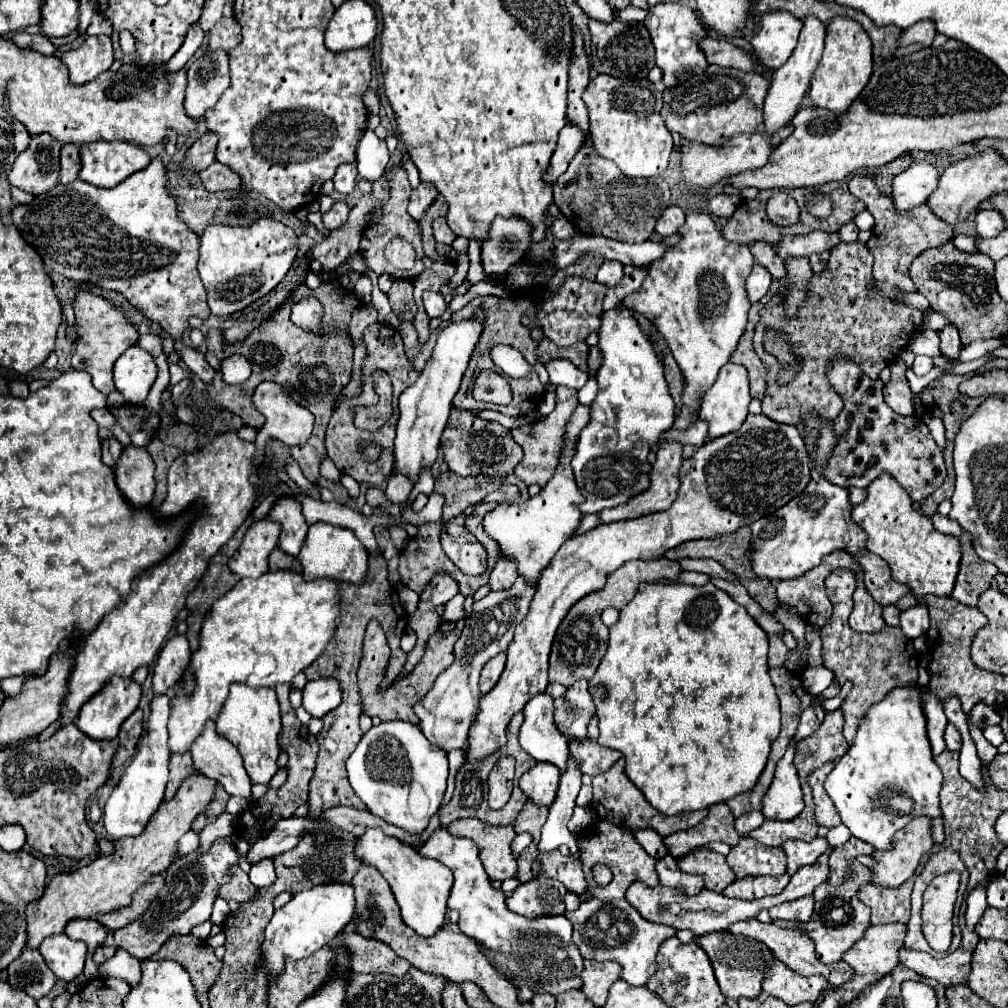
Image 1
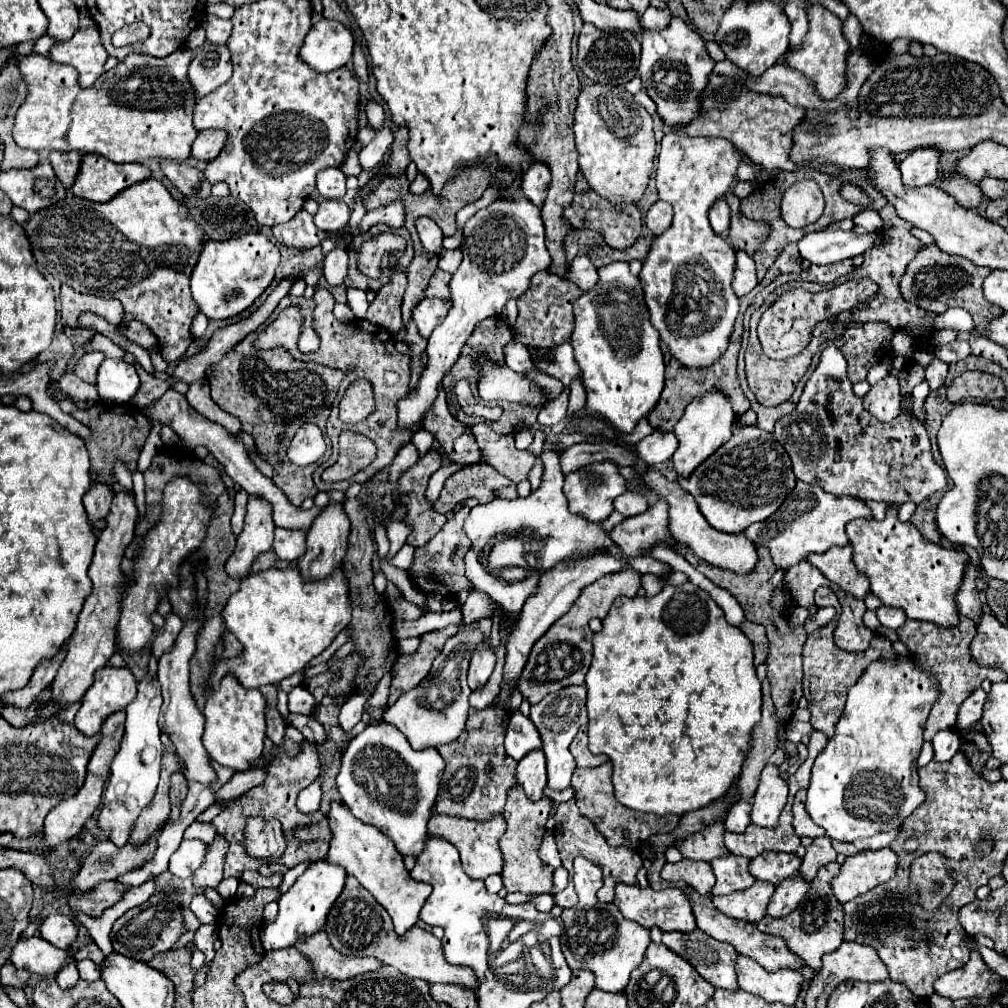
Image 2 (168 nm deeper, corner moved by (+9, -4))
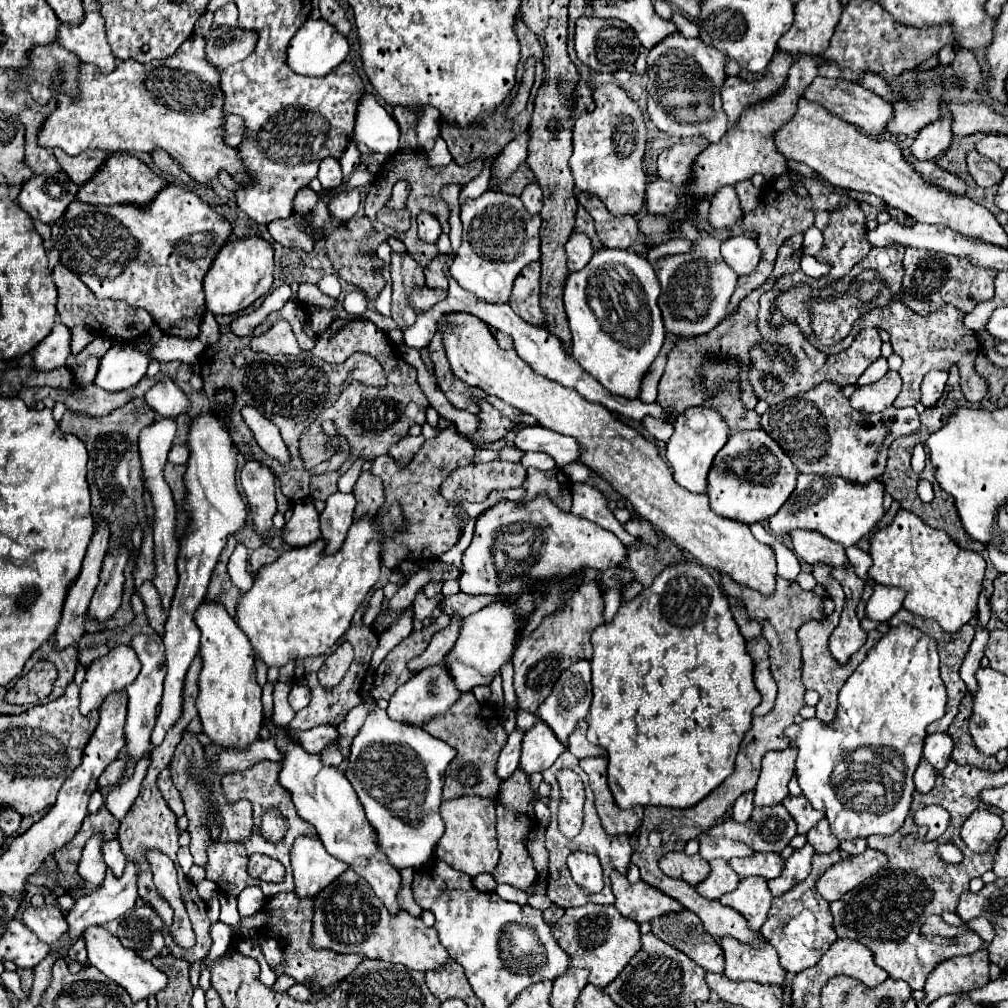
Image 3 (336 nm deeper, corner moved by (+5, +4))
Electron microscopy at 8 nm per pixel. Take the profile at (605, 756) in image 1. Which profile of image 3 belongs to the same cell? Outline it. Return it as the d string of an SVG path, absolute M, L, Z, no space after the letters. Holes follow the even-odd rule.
M581 720L577 724L577 728L573 730L573 734L569 736L569 744L567 744L567 750L577 756L579 760L581 758L587 758L587 756L607 756L607 750L601 748L601 746L595 746L591 744L587 738L585 738L585 732L587 732L587 720Z

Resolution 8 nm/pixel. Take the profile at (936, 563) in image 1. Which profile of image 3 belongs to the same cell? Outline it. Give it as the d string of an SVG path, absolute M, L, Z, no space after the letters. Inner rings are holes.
M899 510L895 520L887 526L881 528L873 534L871 538L871 558L873 566L869 568L869 576L877 584L887 584L887 586L899 586L907 592L903 600L903 608L919 614L923 618L935 620L945 632L957 632L961 630L967 622L971 622L977 614L977 598L983 588L983 574L985 574L985 560L977 552L961 550L943 530L931 528L921 518L915 514L909 514L907 510Z

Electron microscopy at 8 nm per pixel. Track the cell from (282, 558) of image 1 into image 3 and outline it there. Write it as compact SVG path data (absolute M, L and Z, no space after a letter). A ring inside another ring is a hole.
M263 544L261 548L257 548L251 556L249 556L249 564L251 564L251 570L257 574L257 570L261 568L261 566L265 566L265 564L271 564L275 558L279 556L279 550L275 550L275 548L271 548L271 546L267 546L267 544Z

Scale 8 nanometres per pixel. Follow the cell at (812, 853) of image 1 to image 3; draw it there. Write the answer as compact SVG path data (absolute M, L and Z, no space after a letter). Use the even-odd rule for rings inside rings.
M759 852L753 854L751 858L731 858L729 866L735 870L739 878L749 878L749 876L763 876L765 880L777 878L783 870L783 858L773 852Z

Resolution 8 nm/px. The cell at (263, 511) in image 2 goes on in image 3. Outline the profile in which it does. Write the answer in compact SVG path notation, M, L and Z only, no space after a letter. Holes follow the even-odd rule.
M247 462L241 470L241 484L257 534L267 534L273 526L271 518L277 512L273 470L263 462Z

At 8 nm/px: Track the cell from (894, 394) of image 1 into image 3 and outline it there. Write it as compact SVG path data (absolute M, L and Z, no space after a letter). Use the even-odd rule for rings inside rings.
M887 372L879 382L861 386L849 398L853 410L859 412L883 412L887 406L893 404L901 390L901 376L897 372Z

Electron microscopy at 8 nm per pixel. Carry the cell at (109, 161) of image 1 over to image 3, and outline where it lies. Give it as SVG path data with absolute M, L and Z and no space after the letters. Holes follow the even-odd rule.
M111 154L107 162L101 166L101 170L89 180L89 184L79 188L77 200L93 206L115 206L115 204L135 204L135 206L147 206L153 202L157 192L161 192L169 182L155 172L147 164L143 164L139 158L131 154Z

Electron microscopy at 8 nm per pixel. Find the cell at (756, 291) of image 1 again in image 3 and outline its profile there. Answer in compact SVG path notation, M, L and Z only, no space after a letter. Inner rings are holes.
M731 236L723 242L721 256L739 276L749 274L759 264L759 246L749 236Z

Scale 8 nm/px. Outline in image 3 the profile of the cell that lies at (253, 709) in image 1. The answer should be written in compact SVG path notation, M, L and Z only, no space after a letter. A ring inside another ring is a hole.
M205 598L197 608L195 622L201 630L199 656L203 660L195 706L199 710L203 732L219 746L245 748L259 736L263 724L261 686L255 680L251 642L219 602Z

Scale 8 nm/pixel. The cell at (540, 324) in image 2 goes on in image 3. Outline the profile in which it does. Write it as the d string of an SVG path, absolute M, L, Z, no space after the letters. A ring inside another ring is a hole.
M531 262L521 270L517 282L513 282L513 294L509 298L509 306L515 314L519 314L525 322L543 326L543 310L539 306L539 262Z

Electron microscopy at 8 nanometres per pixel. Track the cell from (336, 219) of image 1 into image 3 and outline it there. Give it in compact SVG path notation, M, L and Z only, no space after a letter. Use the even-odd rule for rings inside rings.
M345 188L333 194L333 198L329 200L329 210L339 222L351 220L359 212L359 206L361 206L361 194L357 188Z

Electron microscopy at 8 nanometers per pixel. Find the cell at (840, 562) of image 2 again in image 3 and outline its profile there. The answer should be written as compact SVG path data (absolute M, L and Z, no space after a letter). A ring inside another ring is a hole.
M793 530L789 538L793 552L807 564L825 562L831 566L843 566L849 562L841 544L829 542L829 538L821 538L821 534L813 534L813 530Z

